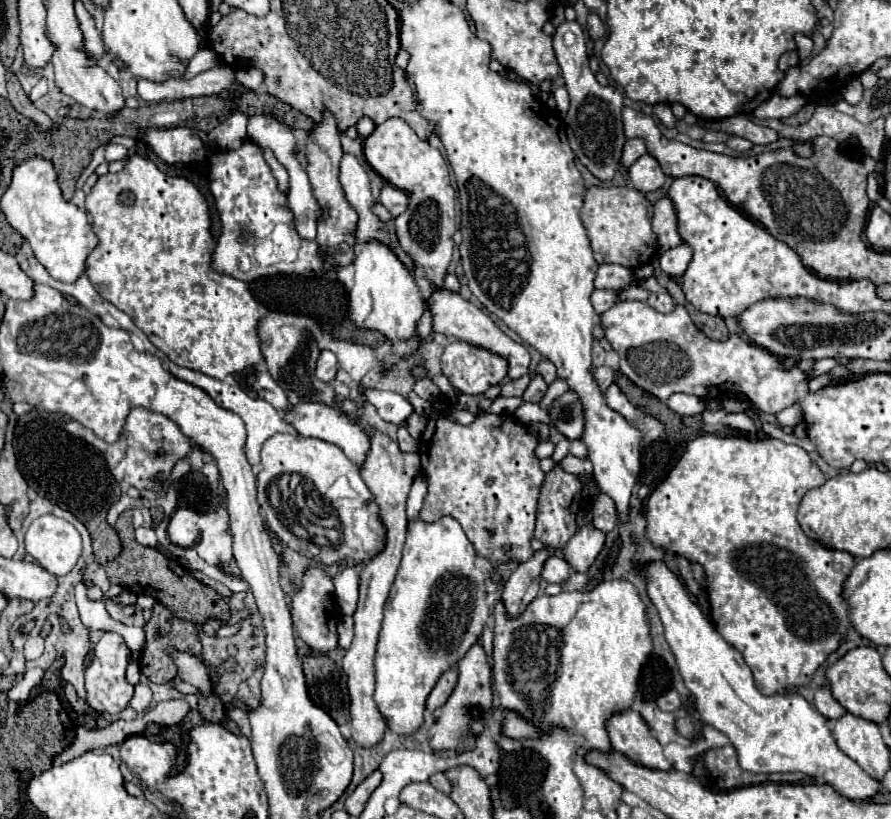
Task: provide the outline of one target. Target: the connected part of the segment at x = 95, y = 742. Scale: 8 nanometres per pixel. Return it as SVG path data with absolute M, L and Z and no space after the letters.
M78 727L74 741L62 753L58 753L52 759L52 763L60 765L60 763L66 763L66 761L70 761L70 759L86 753L92 747L106 747L106 745L114 745L114 741L108 739L108 731L106 729L102 729L102 731L96 733L96 731L86 731L84 727Z

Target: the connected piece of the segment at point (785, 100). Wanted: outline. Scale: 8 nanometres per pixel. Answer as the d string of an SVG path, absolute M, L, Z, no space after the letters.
M774 93L770 99L766 99L766 103L762 103L754 115L758 119L782 119L782 117L790 117L794 113L798 113L806 103L804 95L792 95L792 97L782 97L778 93Z

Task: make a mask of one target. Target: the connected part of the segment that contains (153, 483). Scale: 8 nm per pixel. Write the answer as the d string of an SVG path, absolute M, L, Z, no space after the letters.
M136 407L134 411L130 411L126 425L124 425L124 435L118 443L104 443L100 437L96 437L90 429L86 429L84 425L70 421L66 425L66 431L70 431L70 435L84 439L86 443L98 447L104 453L104 459L110 467L112 477L116 479L116 483L124 483L124 485L132 485L136 489L150 489L150 491L160 491L164 481L170 477L172 467L190 455L194 443L190 437L184 439L182 431L176 427L174 421L170 421L166 415L162 413L154 413L150 409L144 407Z

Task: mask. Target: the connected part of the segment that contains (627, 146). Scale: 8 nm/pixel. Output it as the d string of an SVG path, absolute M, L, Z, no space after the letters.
M628 139L624 143L624 151L622 151L622 159L620 163L624 167L630 167L638 157L642 157L646 153L646 143L642 143L642 139Z

